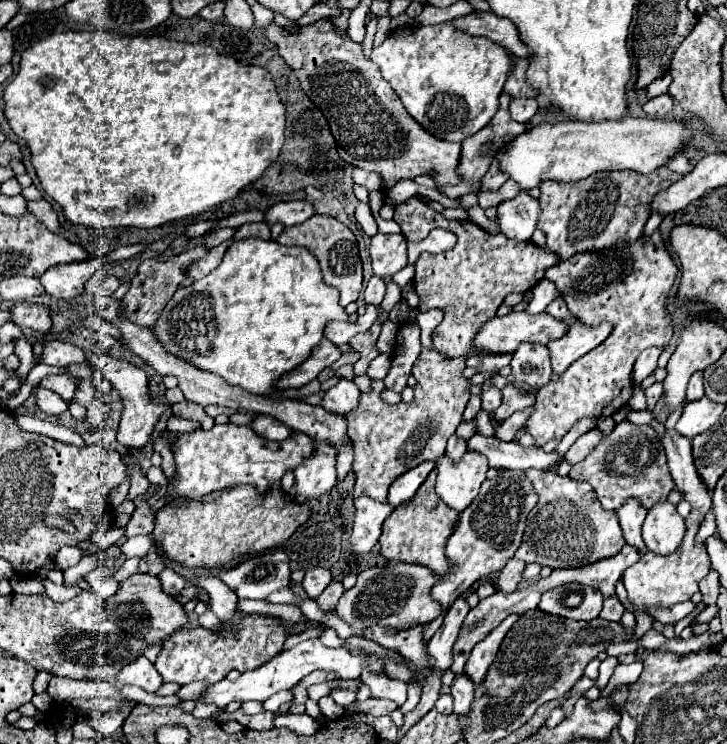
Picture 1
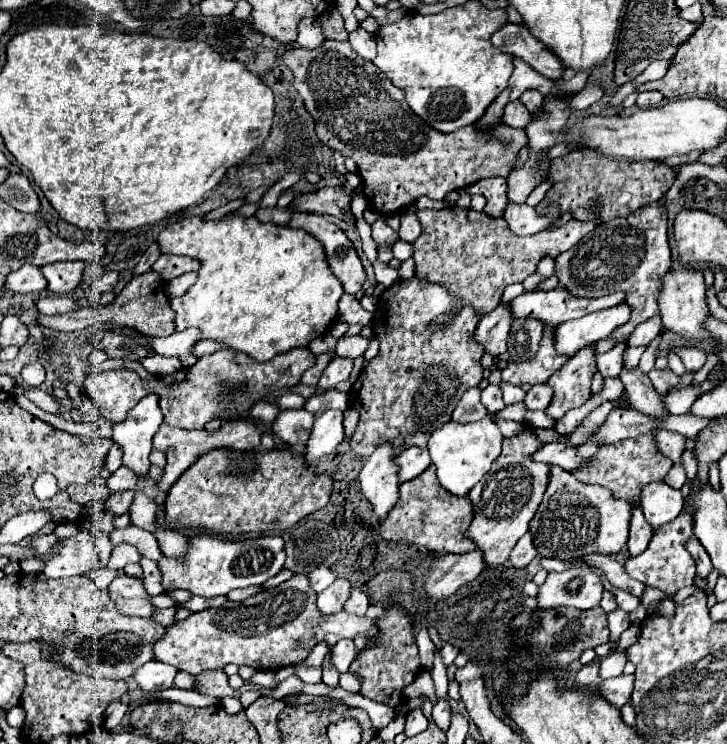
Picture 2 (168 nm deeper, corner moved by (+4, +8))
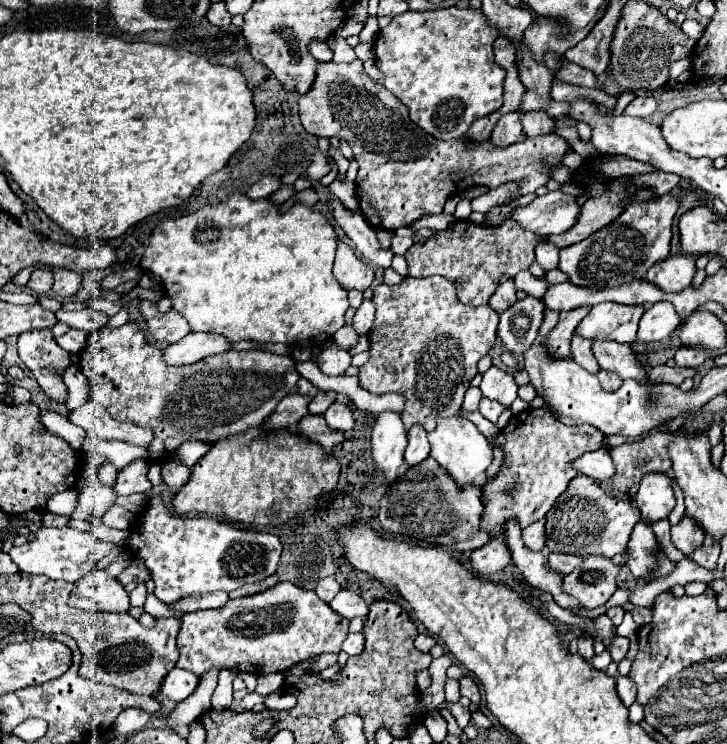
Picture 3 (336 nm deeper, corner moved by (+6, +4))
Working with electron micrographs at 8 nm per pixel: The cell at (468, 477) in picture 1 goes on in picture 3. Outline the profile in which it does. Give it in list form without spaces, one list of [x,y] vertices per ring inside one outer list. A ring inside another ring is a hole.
[[[450,416],[450,418],[440,418],[436,422],[436,428],[432,432],[428,432],[428,442],[432,446],[430,456],[460,484],[468,484],[468,482],[478,482],[480,478],[484,478],[484,472],[488,468],[488,464],[492,462],[492,448],[488,438],[468,420],[460,418],[460,416]]]

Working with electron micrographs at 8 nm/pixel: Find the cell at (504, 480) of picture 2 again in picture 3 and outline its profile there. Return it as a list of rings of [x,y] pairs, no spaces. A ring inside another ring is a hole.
[[[548,406],[528,408],[518,416],[512,416],[508,426],[500,430],[496,444],[500,444],[508,456],[500,476],[494,482],[482,486],[486,498],[486,512],[482,528],[490,532],[492,538],[506,538],[498,534],[498,526],[506,524],[510,518],[518,518],[522,528],[546,516],[558,496],[568,488],[570,480],[578,476],[572,462],[592,450],[602,446],[604,434],[590,424],[566,426],[556,416],[552,416]]]

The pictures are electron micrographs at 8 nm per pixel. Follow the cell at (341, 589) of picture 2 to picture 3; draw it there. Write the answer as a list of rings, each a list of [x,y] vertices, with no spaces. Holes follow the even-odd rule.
[[[342,590],[332,602],[330,602],[330,608],[334,612],[338,612],[340,616],[352,620],[356,616],[360,618],[366,618],[368,616],[368,604],[352,590]]]

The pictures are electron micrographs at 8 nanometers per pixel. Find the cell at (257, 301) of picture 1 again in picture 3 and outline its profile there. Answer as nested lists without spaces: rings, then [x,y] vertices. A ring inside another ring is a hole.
[[[234,192],[226,200],[222,200],[216,206],[204,206],[192,214],[178,216],[178,218],[166,218],[162,220],[150,234],[150,242],[144,250],[144,256],[140,260],[140,266],[144,270],[150,270],[162,280],[162,286],[166,290],[166,296],[172,300],[172,308],[180,312],[192,330],[196,332],[214,332],[226,336],[230,342],[240,342],[240,340],[254,340],[254,342],[282,342],[290,346],[306,344],[306,346],[320,346],[326,340],[334,336],[338,328],[344,326],[344,314],[348,310],[348,298],[346,290],[338,284],[338,280],[332,274],[332,262],[336,256],[336,244],[338,244],[338,234],[334,226],[326,220],[324,214],[320,214],[314,208],[308,208],[304,204],[292,204],[286,212],[280,212],[280,204],[274,204],[270,198],[260,198],[252,200],[246,194]]]

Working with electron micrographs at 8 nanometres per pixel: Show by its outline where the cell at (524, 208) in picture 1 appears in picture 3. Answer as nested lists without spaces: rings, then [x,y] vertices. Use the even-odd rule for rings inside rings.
[[[548,192],[528,206],[514,208],[514,220],[538,236],[562,234],[576,224],[578,216],[580,206],[576,204],[576,198],[564,192]]]

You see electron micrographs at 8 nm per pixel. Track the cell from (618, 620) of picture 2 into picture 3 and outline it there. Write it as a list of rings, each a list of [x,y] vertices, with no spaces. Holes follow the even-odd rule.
[[[614,638],[612,642],[612,648],[610,648],[610,654],[612,654],[612,660],[618,664],[626,658],[626,652],[628,652],[628,638]]]

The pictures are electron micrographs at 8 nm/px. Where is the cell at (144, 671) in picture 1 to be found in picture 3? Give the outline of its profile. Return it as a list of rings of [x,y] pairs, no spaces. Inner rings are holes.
[[[174,668],[162,682],[162,688],[160,688],[160,694],[176,700],[176,702],[182,702],[186,700],[190,694],[194,694],[194,690],[198,688],[198,682],[200,678],[194,676],[192,672],[188,670],[180,670],[180,668]]]

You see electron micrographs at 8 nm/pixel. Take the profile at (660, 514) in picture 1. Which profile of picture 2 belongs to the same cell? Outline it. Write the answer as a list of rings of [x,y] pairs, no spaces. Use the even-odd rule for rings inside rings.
[[[650,482],[646,488],[642,488],[640,508],[646,516],[646,522],[656,530],[682,512],[684,496],[666,482]]]

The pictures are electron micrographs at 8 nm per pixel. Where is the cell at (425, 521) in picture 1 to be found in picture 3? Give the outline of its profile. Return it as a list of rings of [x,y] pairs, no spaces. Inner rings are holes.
[[[426,458],[424,462],[408,468],[402,476],[398,476],[390,484],[388,492],[380,500],[378,520],[384,528],[384,532],[388,532],[388,534],[408,536],[408,538],[414,538],[414,540],[424,542],[428,546],[446,546],[446,548],[452,548],[452,550],[458,550],[458,552],[472,552],[472,550],[484,546],[490,540],[488,532],[484,532],[480,528],[480,516],[482,514],[484,514],[484,502],[480,500],[480,486],[468,484],[468,488],[460,488],[448,476],[448,472],[444,472],[444,468],[440,468],[436,464],[436,460]]]

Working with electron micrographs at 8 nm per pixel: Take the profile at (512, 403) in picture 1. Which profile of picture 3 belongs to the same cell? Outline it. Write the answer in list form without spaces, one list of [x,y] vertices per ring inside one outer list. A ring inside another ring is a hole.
[[[574,308],[572,312],[560,312],[560,320],[556,328],[546,338],[546,346],[552,352],[552,356],[570,356],[570,338],[576,330],[576,324],[590,312],[590,308]]]

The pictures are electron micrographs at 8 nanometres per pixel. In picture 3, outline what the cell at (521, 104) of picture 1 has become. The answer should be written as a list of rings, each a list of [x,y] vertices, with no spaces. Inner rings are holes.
[[[512,112],[512,114],[506,114],[502,116],[494,130],[492,130],[492,136],[490,136],[490,142],[494,146],[510,146],[510,144],[516,144],[524,138],[522,134],[522,124],[520,124],[520,114]]]

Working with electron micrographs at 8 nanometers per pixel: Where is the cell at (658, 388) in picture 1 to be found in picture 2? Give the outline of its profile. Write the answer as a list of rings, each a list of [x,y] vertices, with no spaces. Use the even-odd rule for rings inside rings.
[[[668,368],[666,370],[650,370],[648,378],[650,378],[652,386],[656,388],[656,392],[662,394],[662,396],[664,396],[664,392],[672,390],[678,384],[678,376]]]

